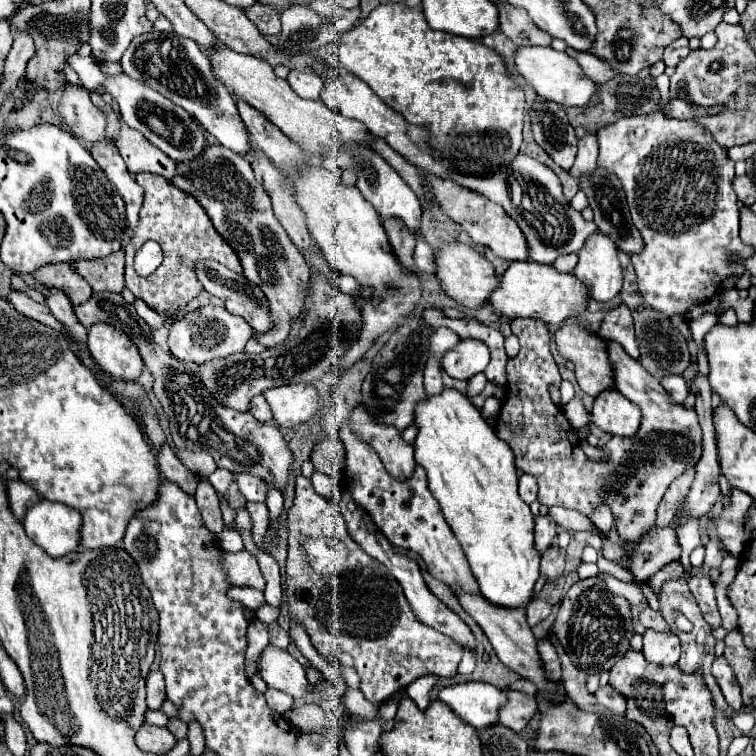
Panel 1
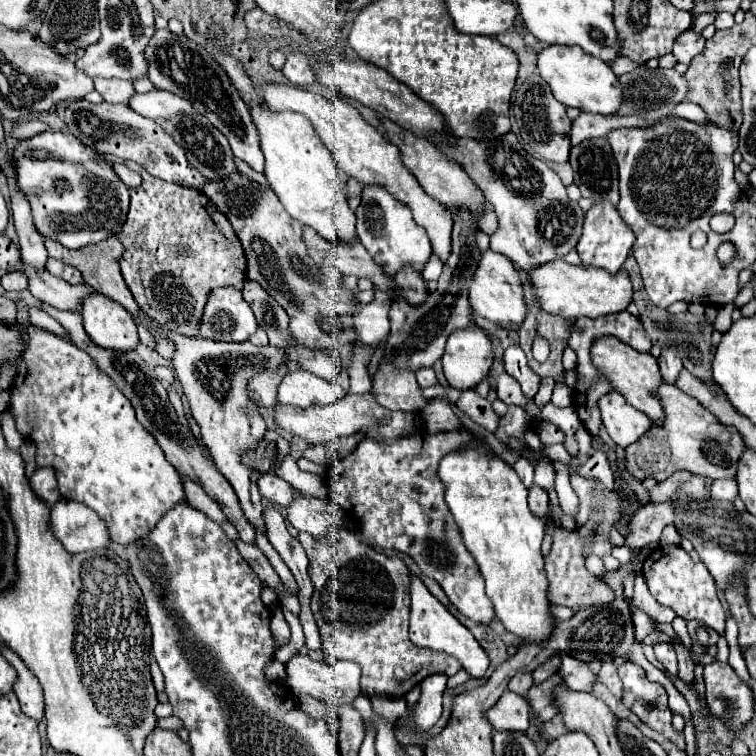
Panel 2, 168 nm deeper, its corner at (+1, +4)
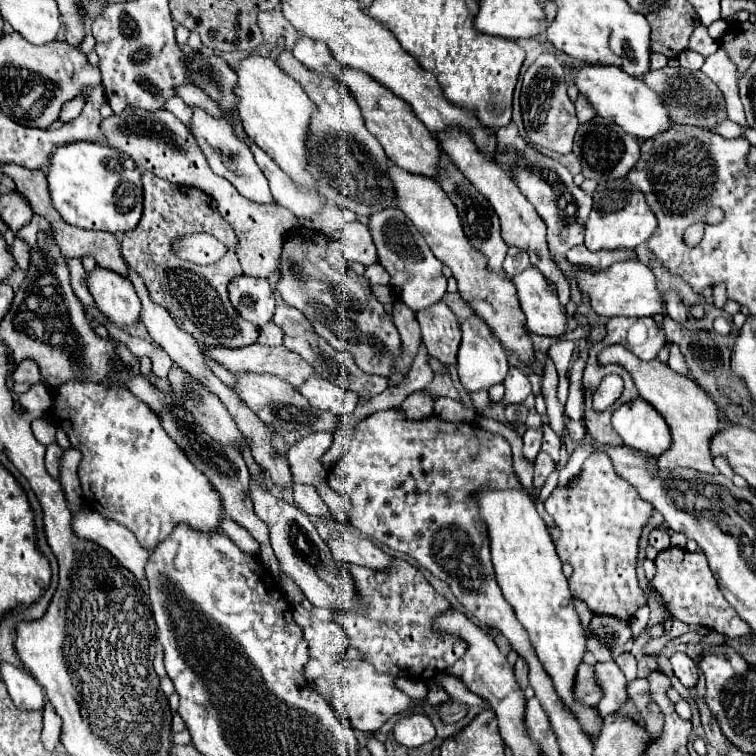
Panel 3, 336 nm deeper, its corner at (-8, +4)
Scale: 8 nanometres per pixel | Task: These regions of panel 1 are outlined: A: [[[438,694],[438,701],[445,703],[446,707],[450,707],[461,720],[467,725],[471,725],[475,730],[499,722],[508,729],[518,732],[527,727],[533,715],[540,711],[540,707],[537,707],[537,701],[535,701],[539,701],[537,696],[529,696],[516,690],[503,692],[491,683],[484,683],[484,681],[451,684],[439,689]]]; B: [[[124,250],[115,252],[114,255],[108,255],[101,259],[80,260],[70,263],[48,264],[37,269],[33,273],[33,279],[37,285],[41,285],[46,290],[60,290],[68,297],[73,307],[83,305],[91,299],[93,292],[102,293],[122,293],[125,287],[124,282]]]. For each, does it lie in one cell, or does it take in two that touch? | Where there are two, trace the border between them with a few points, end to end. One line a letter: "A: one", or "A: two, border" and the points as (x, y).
A: two, border (505, 692), (504, 703), (496, 711), (498, 721)
B: two, border (72, 262), (75, 270), (94, 291)

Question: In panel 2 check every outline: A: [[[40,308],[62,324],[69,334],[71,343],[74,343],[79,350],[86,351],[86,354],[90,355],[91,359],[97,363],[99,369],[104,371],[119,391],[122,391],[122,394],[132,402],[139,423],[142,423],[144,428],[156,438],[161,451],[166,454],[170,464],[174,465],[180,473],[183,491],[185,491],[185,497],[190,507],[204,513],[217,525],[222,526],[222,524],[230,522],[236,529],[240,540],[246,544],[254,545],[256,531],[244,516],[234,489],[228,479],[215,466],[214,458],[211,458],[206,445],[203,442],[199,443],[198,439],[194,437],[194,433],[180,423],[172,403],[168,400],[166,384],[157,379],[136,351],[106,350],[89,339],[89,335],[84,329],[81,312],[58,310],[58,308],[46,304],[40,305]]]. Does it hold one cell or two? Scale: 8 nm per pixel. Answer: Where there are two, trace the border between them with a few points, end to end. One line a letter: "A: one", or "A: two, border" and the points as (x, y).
A: two, border (181, 476), (186, 476), (195, 482), (221, 508), (227, 521)

